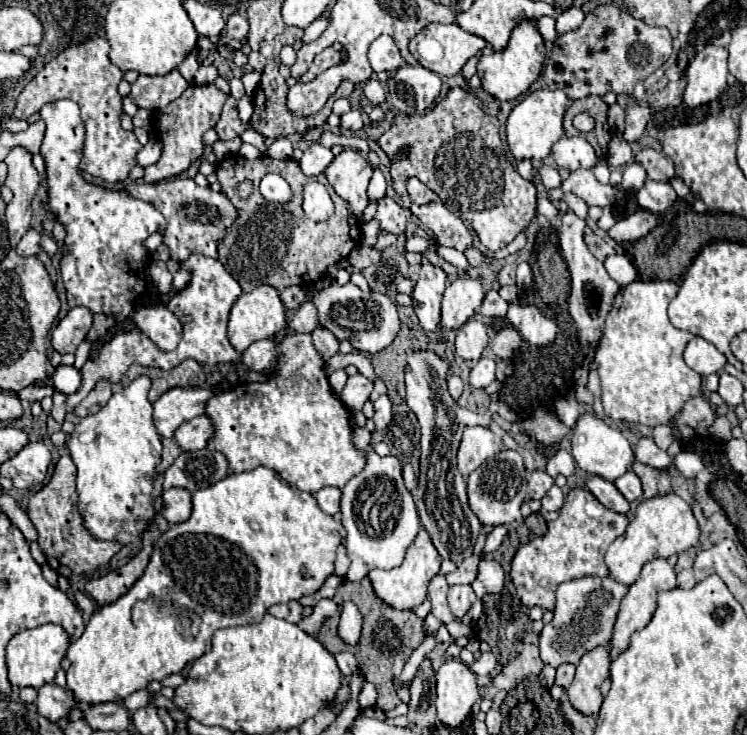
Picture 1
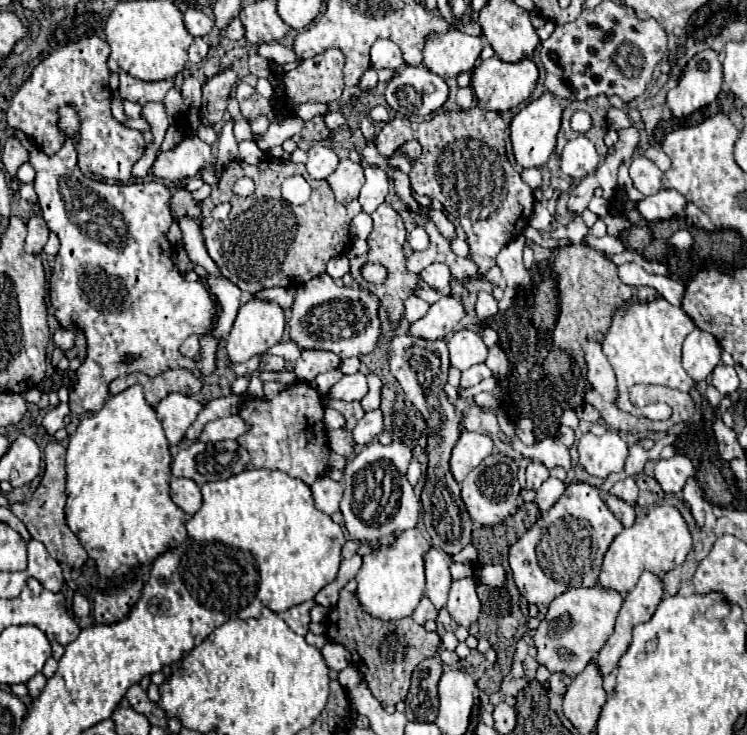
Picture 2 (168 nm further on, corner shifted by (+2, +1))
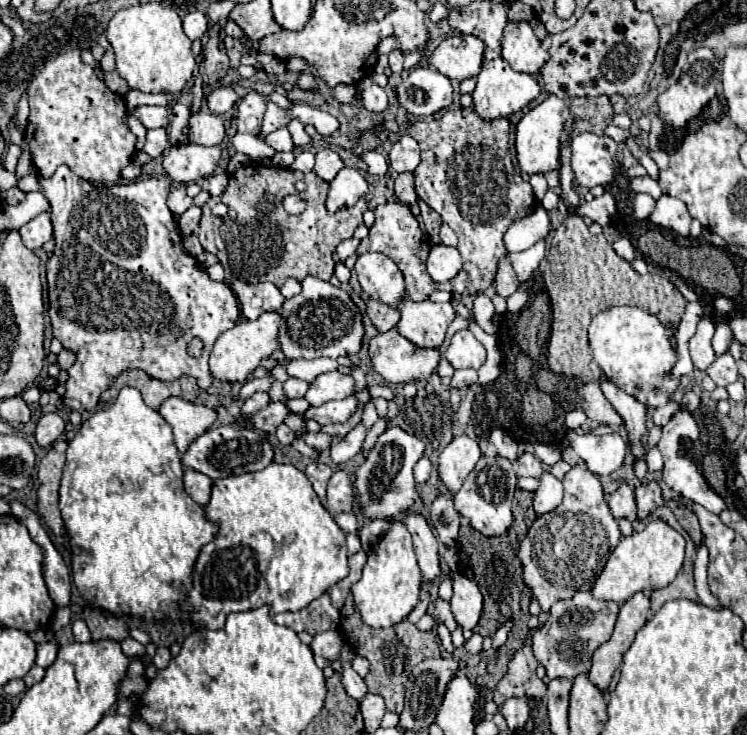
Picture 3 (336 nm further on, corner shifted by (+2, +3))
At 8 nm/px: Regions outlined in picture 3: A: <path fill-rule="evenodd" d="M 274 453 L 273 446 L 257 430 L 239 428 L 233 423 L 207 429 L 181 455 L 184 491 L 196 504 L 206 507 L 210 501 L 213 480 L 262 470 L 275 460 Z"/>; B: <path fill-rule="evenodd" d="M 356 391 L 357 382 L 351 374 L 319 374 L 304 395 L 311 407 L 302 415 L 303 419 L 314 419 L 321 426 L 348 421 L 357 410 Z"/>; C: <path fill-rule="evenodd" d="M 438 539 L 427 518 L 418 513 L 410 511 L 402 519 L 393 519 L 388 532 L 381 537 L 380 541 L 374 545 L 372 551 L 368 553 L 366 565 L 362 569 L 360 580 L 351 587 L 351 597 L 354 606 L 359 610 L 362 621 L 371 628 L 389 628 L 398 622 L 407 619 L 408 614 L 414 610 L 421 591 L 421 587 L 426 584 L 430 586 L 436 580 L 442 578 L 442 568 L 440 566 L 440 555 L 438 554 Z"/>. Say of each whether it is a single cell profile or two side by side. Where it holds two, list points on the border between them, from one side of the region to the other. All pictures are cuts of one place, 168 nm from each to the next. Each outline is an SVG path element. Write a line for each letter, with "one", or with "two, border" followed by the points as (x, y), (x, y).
A: two, border (183, 469), (195, 469), (198, 472), (204, 473), (212, 480)
B: two, border (354, 395), (326, 401), (322, 405), (311, 407)
C: two, border (402, 519), (411, 535), (412, 548), (424, 583)

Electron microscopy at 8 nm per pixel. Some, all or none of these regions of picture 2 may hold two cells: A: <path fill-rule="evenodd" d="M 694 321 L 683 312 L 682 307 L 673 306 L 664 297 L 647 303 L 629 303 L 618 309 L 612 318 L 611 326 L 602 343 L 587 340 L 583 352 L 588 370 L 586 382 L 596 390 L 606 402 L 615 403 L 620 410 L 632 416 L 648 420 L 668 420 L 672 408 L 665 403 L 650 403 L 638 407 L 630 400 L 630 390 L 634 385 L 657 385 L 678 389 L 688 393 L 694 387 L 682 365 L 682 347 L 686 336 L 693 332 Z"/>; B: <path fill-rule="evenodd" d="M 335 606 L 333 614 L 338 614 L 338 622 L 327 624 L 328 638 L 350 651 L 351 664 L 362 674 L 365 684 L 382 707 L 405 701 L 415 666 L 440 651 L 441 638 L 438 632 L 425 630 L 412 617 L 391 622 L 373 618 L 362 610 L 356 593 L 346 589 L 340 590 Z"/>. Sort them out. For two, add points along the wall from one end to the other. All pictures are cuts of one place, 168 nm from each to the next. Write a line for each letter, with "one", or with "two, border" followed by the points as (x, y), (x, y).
A: two, border (601, 343), (601, 351), (613, 369), (616, 378), (618, 396), (615, 403)
B: one

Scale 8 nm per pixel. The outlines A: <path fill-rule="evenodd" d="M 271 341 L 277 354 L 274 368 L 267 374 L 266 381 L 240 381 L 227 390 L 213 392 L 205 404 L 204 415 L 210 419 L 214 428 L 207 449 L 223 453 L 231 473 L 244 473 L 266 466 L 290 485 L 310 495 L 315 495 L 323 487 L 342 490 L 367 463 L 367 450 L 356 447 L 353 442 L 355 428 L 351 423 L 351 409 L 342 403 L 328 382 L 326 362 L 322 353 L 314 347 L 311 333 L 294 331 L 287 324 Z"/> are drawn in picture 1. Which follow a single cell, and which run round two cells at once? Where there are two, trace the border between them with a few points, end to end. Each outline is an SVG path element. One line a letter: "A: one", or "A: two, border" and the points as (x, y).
A: one

